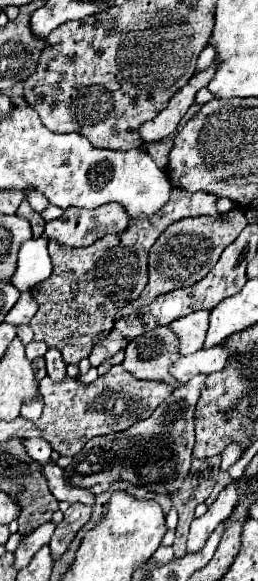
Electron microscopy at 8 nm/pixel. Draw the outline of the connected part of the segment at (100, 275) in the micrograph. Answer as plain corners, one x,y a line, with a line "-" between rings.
174,188
170,194
170,202
166,202
166,206
162,206
162,210
158,210
158,214
152,214
152,218
132,218
126,232
122,232
122,234
106,234
98,242
84,246
84,248
68,248
68,246
50,242
48,250
50,250
50,258
52,258
52,266
54,266
52,276
32,288
32,296
40,306
36,316
30,320
30,328
34,330
34,340
46,342
48,348
58,348
62,352
66,364
78,364
82,358
88,358
96,340
110,334
114,314
120,308
124,308
126,304
134,302
140,296
140,292
144,290
144,286
148,282
148,262
146,260
148,260
148,252
150,252
152,244
156,242
156,238
170,224
174,224
176,220
186,218
186,216
206,214
212,218
220,218
222,214
218,212
216,202
218,202
218,196
214,196
214,194
206,194
206,192
188,194
186,190

